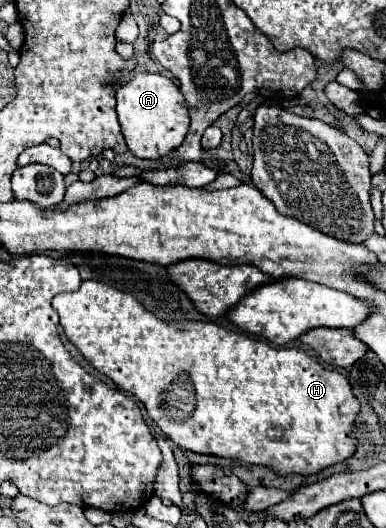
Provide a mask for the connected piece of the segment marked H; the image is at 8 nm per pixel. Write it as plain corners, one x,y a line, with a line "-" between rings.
83,281
81,287
73,293
61,293
55,295
53,299
53,309
59,313
61,317
61,325
65,335
69,337
69,341
85,355
85,359
99,369
101,373
105,373
121,391
127,391
131,395
135,395
145,407
147,413
151,417
151,421
155,421
155,425
161,429
163,435
167,435
169,439
173,439
183,451
195,451
195,453
207,453
207,455
217,455
217,457
233,457
233,459
241,459
247,463
257,463
257,465
267,465
277,473
299,473
299,475
311,475
321,471
323,467
335,465
345,461
347,457
351,457
355,453
355,439
351,437
351,425
355,423
357,411
359,411
359,401
355,399
355,395
351,393
351,385
349,381
333,369
325,369
319,361
315,361
311,355
307,355
307,351
303,351
301,347
283,347
283,349
275,349
273,345
243,335
243,333
235,333
225,329
223,325
211,323
211,321
163,321
157,315
153,315
151,311
147,311
143,307
143,303
139,299
135,299
131,293
119,291
103,281

